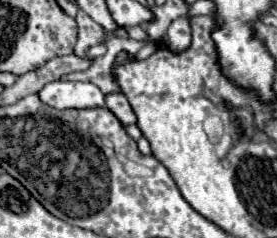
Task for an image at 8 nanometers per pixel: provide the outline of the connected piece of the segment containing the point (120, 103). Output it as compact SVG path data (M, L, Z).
M113 93L113 95L107 95L105 99L107 99L107 109L121 121L123 127L137 121L137 117L123 93Z

